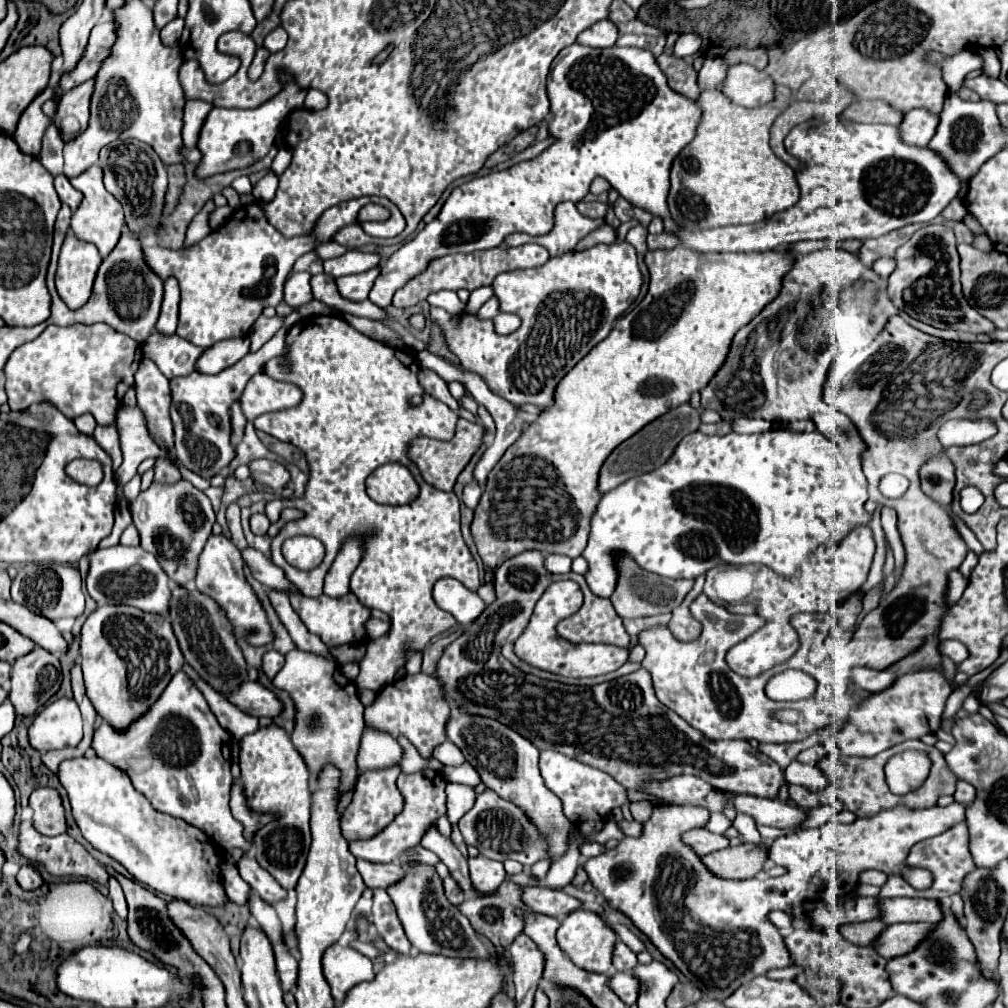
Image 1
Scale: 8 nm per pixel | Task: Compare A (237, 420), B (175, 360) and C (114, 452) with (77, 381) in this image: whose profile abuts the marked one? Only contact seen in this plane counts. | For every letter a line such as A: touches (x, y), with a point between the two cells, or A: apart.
A: apart
B: touches (141, 351)
C: touches (106, 427)

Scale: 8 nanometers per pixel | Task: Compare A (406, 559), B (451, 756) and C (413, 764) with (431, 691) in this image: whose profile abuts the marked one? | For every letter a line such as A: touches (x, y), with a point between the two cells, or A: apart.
A: touches (386, 685)
B: touches (436, 746)
C: touches (414, 747)

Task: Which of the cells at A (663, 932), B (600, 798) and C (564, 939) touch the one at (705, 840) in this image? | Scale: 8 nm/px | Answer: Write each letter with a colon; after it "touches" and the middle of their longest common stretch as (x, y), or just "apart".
A: touches (687, 844)
B: apart
C: apart

